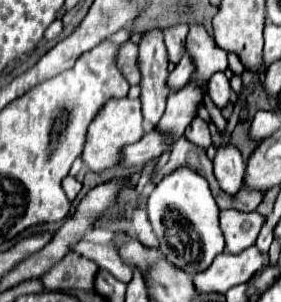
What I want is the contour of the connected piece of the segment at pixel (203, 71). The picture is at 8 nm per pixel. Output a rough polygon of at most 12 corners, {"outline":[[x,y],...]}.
{"outline":[[200,24],[190,28],[186,52],[194,56],[192,80],[226,72],[226,52],[214,48]]}

